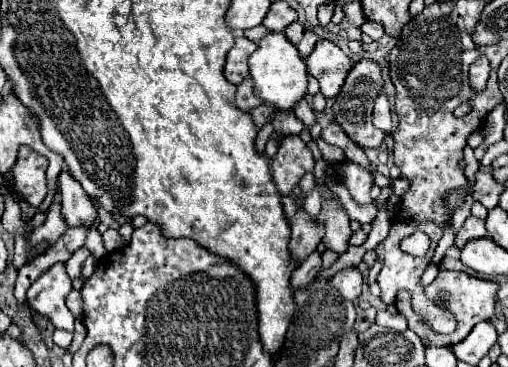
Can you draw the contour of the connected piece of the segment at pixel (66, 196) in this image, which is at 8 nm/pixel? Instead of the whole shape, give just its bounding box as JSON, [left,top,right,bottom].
[59,171,97,227]

